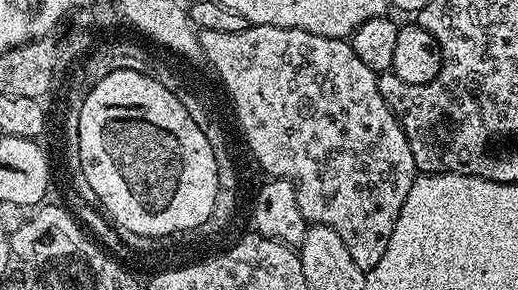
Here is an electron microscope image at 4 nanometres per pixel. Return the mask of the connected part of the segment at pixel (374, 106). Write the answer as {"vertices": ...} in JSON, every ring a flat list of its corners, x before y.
{"vertices":[[256,24,247,26,244,30,224,34,216,30,198,32,198,41,202,47,202,56,205,63,215,67,218,71,218,79,221,87,228,86,234,96,234,102,238,103,238,110,241,112,242,125,245,125,246,132,249,133,251,147,248,149,249,155,254,155,258,159,258,164,270,178,287,180,296,190,296,202,300,202,300,214,310,224,323,224,336,234,340,234,344,246,348,246,348,254,352,254,352,262,360,266,363,270,369,270,384,258,384,250,388,250,388,238,392,238,392,230,396,226,396,218,400,218,400,210,404,206,404,198,408,198,408,190,412,190,416,169,412,158,412,146,408,146,408,138,400,126,400,122,392,114,388,102,380,98,380,86,378,76,356,58,352,46,345,39,333,36,321,36,305,32,299,28,277,28,267,24]]}

